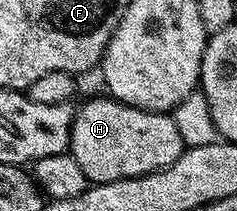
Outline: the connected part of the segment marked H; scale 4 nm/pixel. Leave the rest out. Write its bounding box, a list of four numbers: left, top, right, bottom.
[69,96,184,185]

